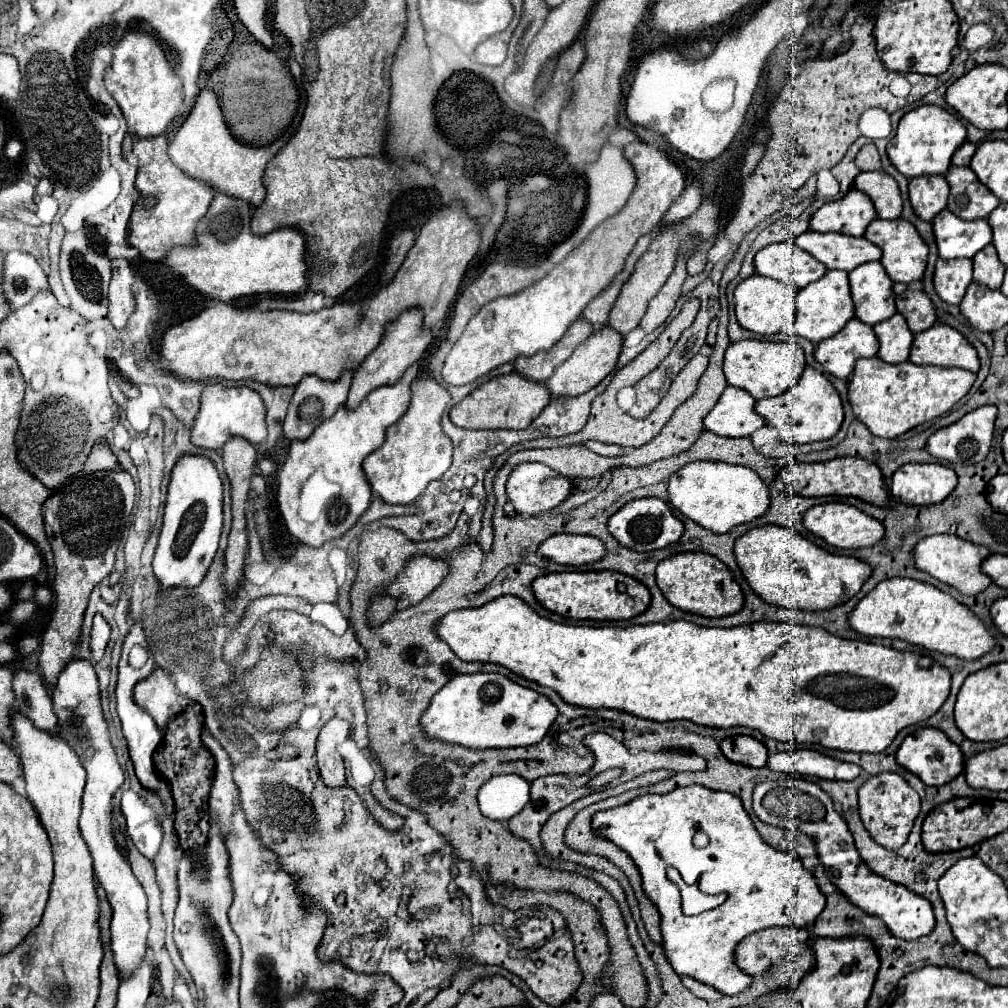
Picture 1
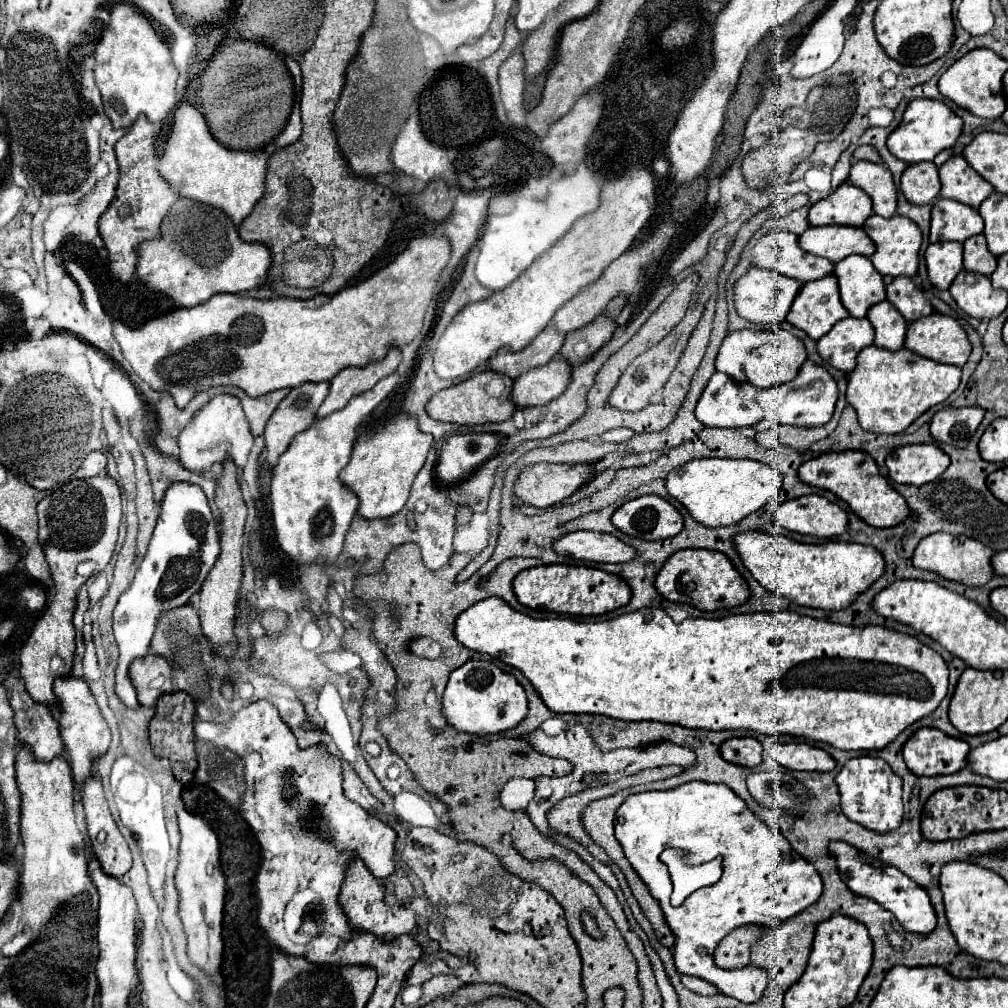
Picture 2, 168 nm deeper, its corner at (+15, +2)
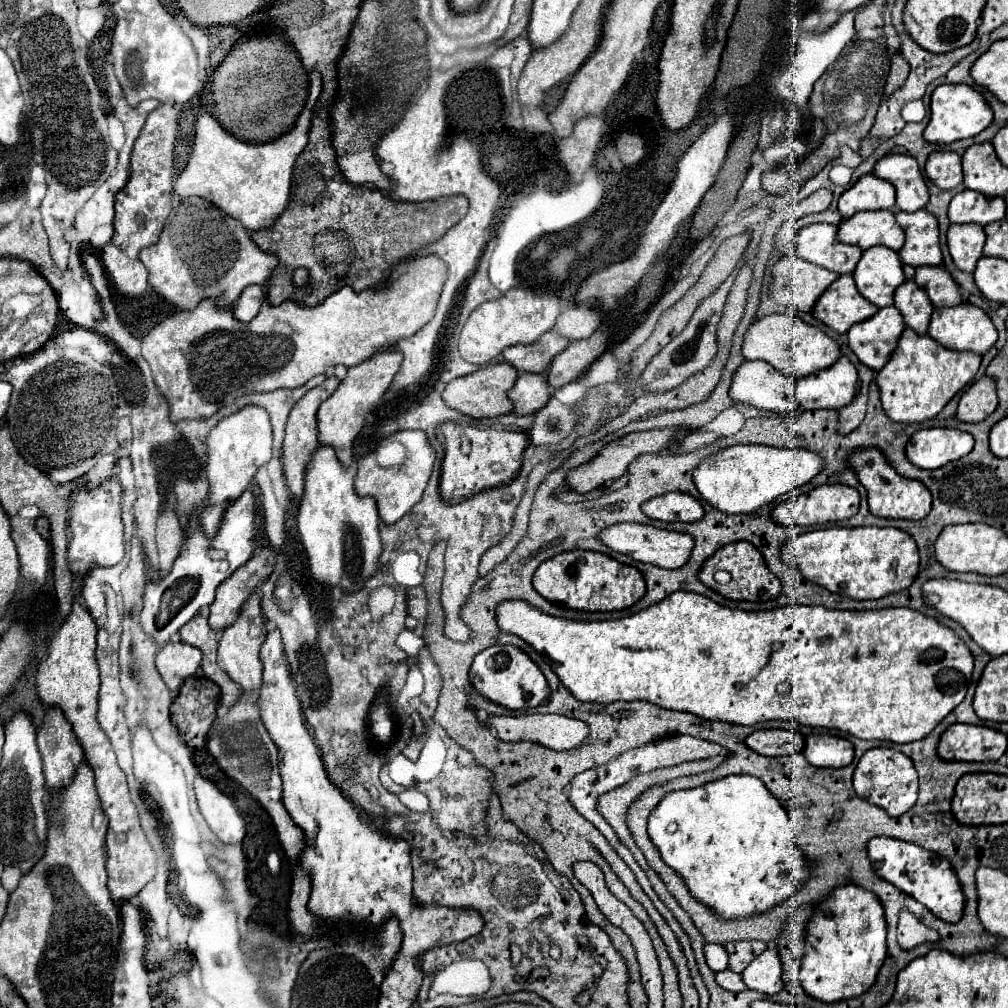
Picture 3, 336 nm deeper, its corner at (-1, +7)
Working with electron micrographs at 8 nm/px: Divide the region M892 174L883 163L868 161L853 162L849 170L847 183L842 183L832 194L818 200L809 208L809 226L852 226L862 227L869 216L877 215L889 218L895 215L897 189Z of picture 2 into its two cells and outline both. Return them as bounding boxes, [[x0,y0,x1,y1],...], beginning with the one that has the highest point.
[[847,162,897,218],[808,183,873,227]]

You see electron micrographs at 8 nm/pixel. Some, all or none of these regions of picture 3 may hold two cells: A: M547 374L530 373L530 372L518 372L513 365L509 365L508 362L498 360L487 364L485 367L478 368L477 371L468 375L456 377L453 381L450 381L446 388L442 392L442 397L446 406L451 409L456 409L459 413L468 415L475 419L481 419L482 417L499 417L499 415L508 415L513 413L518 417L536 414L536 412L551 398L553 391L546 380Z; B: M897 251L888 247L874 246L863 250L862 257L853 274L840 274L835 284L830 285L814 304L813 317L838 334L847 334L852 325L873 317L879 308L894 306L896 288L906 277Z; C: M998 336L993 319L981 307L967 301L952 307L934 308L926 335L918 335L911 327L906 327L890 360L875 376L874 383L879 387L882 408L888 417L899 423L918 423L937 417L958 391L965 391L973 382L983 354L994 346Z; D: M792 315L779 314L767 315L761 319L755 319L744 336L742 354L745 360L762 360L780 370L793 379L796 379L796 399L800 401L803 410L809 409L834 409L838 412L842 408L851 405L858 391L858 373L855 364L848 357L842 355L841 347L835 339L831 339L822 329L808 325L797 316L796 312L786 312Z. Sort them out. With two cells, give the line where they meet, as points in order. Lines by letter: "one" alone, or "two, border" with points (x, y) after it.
A: two, border (519, 372), (516, 380), (507, 391), (507, 396), (512, 404), (511, 412)
B: two, border (853, 274), (852, 278), (857, 290), (878, 308)
C: two, border (926, 334), (929, 334), (947, 348), (969, 350), (982, 354)
D: two, border (842, 356), (827, 368), (821, 368), (807, 376), (796, 379)

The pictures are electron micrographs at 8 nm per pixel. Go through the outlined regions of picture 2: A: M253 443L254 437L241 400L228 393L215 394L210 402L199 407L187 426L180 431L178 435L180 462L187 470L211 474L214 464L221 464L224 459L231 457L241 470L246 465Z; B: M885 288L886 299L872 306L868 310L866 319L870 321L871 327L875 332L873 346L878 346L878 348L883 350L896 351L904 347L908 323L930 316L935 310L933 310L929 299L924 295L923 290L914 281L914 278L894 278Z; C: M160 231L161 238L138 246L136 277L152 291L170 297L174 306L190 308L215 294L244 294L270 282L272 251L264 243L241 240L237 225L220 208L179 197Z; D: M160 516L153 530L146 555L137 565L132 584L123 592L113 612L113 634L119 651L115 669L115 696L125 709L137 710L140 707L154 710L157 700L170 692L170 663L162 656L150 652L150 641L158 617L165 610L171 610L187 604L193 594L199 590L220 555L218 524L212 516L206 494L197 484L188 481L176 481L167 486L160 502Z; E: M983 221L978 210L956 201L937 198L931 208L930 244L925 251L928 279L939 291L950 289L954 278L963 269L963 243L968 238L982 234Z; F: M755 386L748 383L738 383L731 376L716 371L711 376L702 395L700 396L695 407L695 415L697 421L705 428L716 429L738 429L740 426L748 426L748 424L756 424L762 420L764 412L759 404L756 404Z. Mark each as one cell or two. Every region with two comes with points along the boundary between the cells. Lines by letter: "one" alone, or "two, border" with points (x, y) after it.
A: one
B: two, border (886, 298), (896, 310), (907, 323)
C: one
D: two, border (150, 652), (146, 656), (137, 657), (128, 667), (128, 677), (141, 706)
E: two, border (930, 243), (937, 243), (939, 241), (957, 241), (962, 243)
F: one

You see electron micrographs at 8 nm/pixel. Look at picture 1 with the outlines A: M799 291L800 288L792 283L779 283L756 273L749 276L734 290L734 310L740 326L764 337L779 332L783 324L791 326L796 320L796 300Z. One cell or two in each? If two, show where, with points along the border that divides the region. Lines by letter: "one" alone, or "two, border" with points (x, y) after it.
A: one

